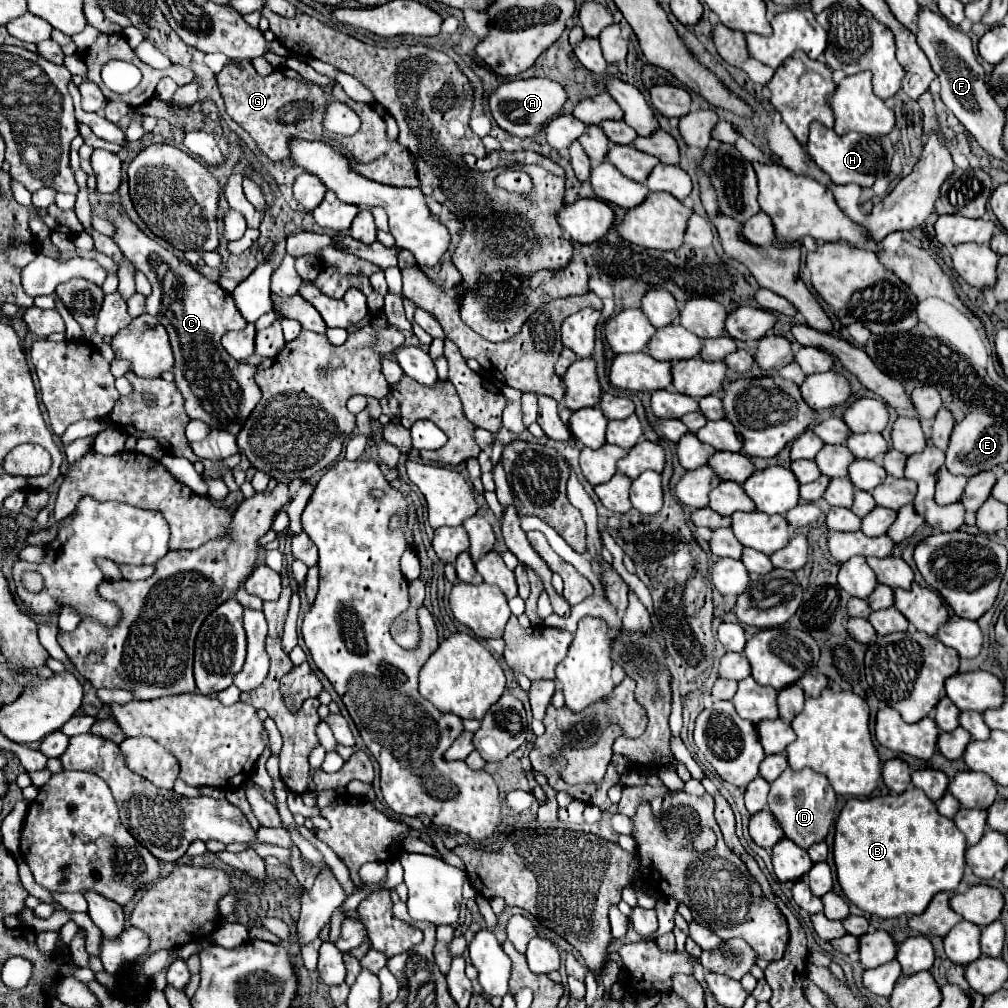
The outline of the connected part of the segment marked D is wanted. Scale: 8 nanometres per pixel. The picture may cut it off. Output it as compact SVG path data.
M787 768L773 784L769 792L769 810L781 824L785 836L793 840L801 848L809 848L815 842L825 840L829 834L829 828L835 820L835 808L837 808L837 794L833 792L831 784L823 774L813 772L811 768L805 768L801 772L795 772Z

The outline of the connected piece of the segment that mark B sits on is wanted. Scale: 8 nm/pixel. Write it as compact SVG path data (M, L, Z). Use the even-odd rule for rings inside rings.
M917 788L903 794L887 794L877 798L851 798L841 810L835 824L835 868L837 880L845 896L869 914L881 918L897 918L901 914L921 914L931 898L943 890L957 890L965 870L965 836L953 820L941 816L937 806Z

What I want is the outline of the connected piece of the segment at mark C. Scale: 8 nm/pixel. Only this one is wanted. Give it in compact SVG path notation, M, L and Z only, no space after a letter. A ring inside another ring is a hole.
M119 206L107 210L107 220L117 228L113 242L153 286L151 296L147 296L145 312L157 316L169 332L175 354L173 374L175 384L185 398L185 412L189 418L201 420L211 428L239 434L241 426L261 400L261 390L255 382L257 366L233 360L221 346L221 336L227 330L241 330L247 325L231 294L189 264L183 264L173 252L147 238L129 216L121 214Z

